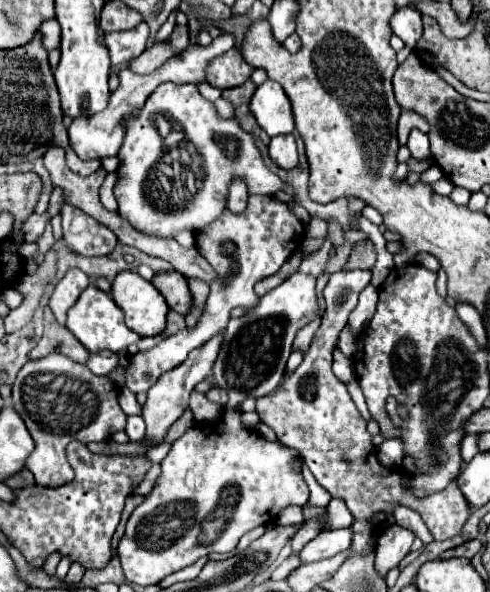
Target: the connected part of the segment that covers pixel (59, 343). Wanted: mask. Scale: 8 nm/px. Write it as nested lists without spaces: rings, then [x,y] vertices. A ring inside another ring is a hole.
[[[45,307],[43,323],[45,323],[45,333],[39,339],[39,343],[33,347],[29,359],[41,359],[43,355],[49,353],[63,353],[77,363],[83,363],[83,359],[87,359],[89,351],[71,335],[71,331],[67,331],[67,327],[57,323],[49,307]]]

